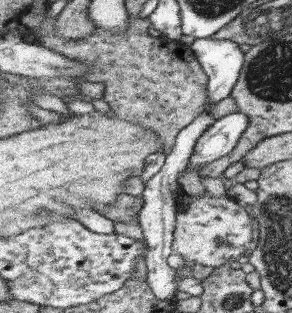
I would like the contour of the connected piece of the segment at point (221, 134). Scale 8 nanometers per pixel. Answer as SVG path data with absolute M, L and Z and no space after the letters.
M241 112L231 113L215 121L199 138L195 154L189 160L189 169L199 172L205 165L229 155L249 125L249 117Z

